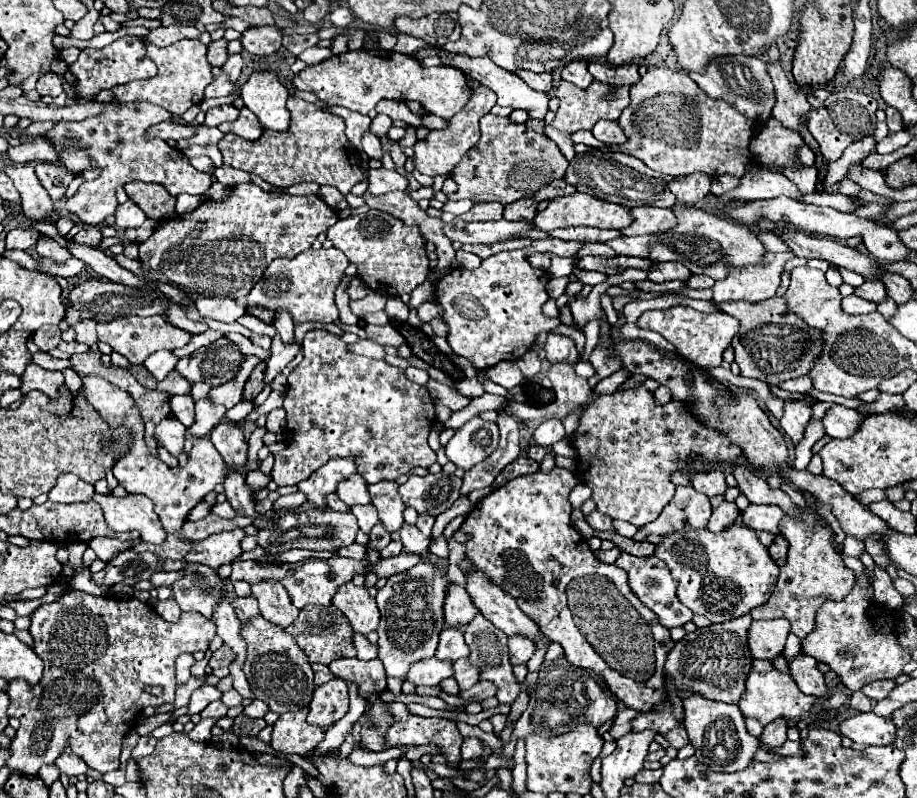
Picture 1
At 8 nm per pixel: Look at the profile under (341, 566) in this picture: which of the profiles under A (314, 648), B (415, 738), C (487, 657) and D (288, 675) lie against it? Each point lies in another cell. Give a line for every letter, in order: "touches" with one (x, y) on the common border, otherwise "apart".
A: touches (315, 604)
B: apart
C: apart
D: apart

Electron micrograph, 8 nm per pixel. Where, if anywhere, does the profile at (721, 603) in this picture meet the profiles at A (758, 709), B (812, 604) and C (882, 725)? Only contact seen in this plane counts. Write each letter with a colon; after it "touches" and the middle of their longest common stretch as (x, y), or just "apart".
A: apart
B: touches (770, 594)
C: apart

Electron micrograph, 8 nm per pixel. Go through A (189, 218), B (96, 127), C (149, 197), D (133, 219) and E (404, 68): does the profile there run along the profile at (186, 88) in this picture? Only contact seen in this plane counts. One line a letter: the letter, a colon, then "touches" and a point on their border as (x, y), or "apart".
A: apart
B: touches (148, 102)
C: apart
D: apart
E: apart

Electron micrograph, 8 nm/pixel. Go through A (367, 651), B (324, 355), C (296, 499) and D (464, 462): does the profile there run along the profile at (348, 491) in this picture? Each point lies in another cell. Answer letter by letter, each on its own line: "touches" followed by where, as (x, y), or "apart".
A: apart
B: touches (363, 477)
C: apart
D: apart

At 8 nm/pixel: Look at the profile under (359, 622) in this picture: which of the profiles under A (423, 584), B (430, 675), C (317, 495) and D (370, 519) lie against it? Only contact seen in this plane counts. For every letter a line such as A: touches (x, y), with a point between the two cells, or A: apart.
A: touches (379, 613)
B: apart
C: apart
D: apart

